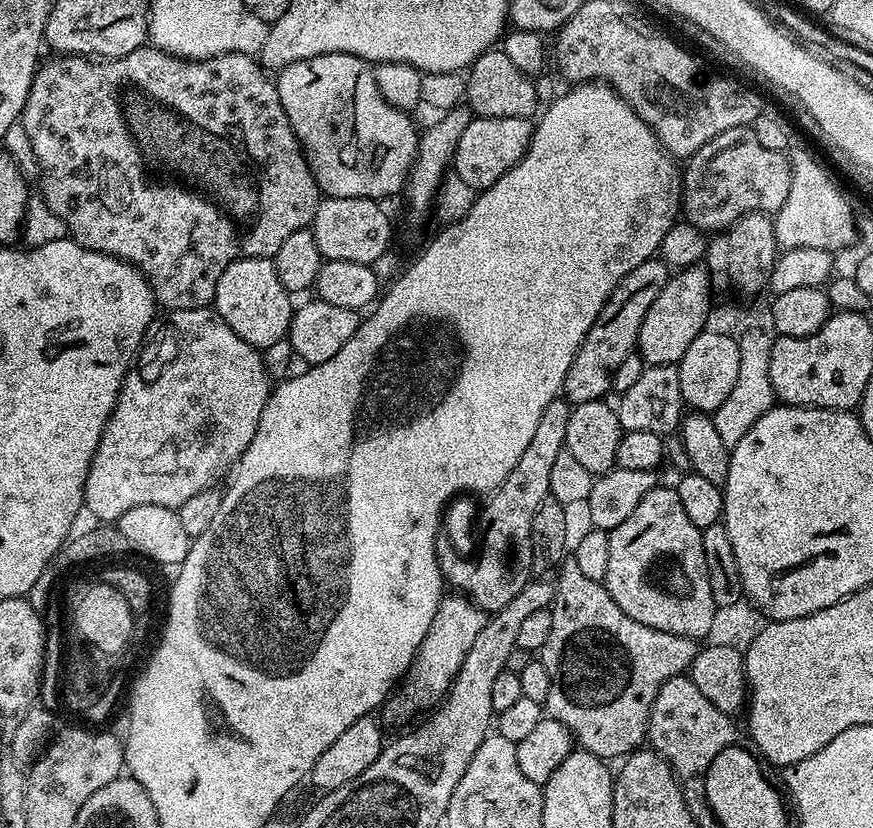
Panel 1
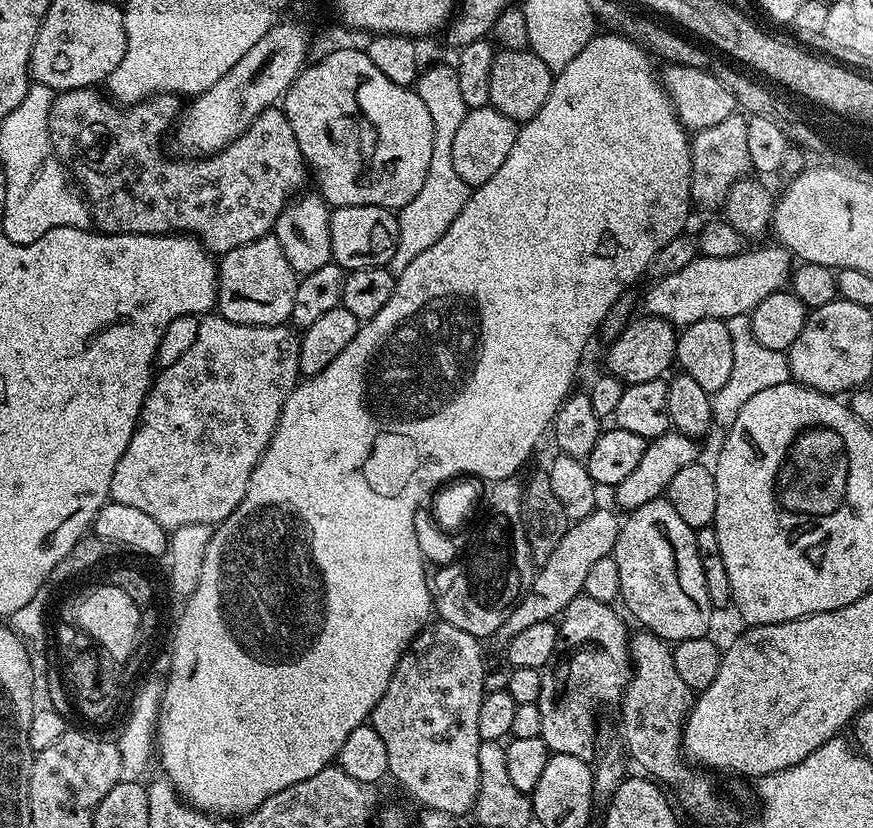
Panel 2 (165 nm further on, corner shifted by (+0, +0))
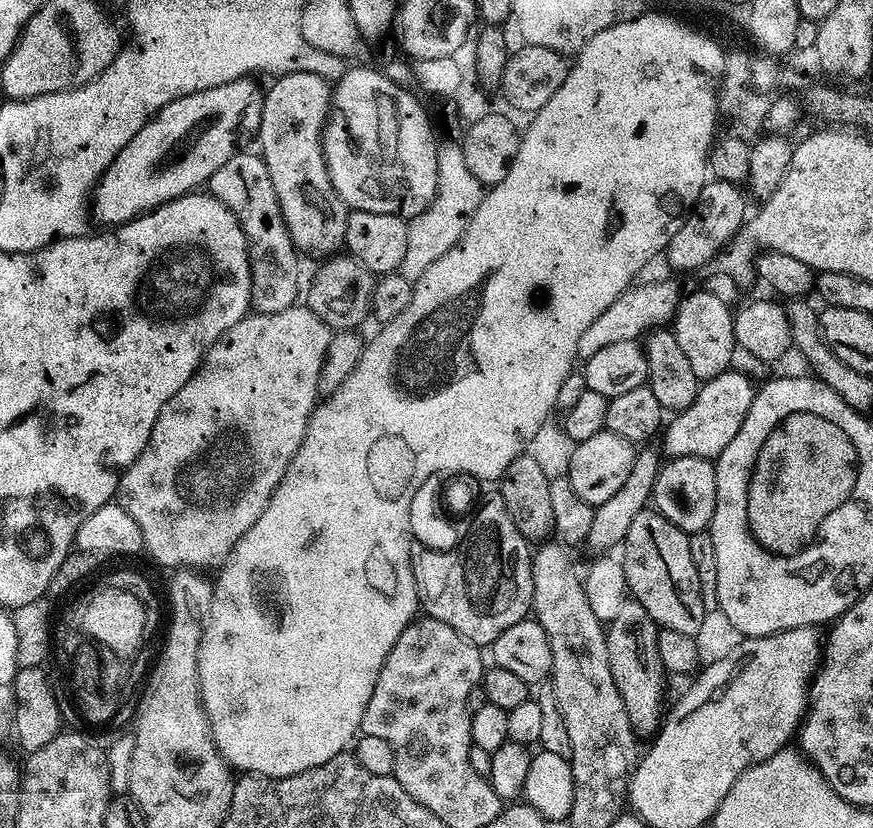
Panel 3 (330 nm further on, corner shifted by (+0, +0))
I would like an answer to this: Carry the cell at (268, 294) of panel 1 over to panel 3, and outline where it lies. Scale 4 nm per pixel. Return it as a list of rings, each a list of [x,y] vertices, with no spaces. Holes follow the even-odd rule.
[[[255,151],[235,152],[214,174],[206,185],[211,195],[218,197],[239,219],[252,253],[252,308],[256,312],[277,312],[293,307],[296,295],[301,295],[300,260],[298,250],[288,233],[278,194],[274,194],[274,182],[270,182],[270,170],[266,170],[263,156]]]

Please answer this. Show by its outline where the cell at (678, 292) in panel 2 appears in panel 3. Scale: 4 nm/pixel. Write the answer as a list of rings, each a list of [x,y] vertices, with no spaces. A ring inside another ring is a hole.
[[[673,281],[634,284],[614,300],[613,305],[590,322],[590,327],[576,343],[576,355],[581,361],[589,360],[605,346],[622,341],[637,341],[648,329],[667,325],[676,314],[680,301]]]

